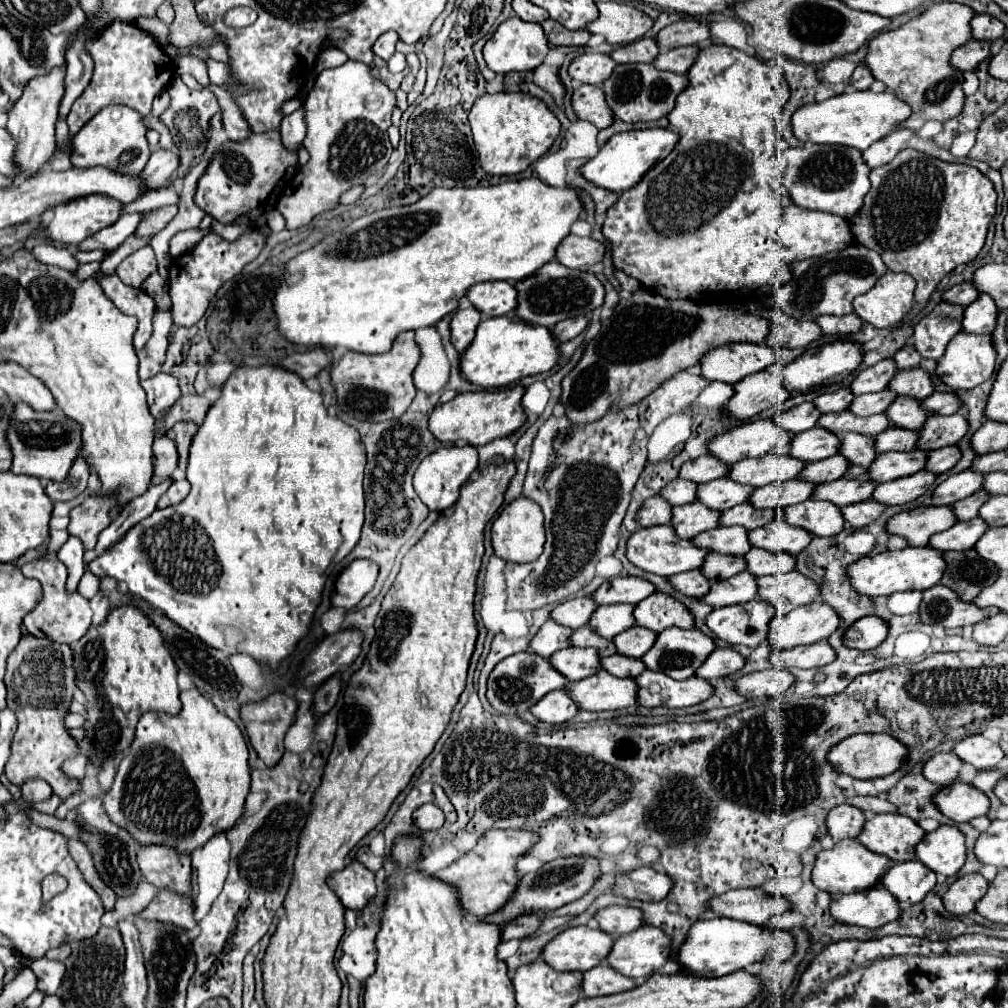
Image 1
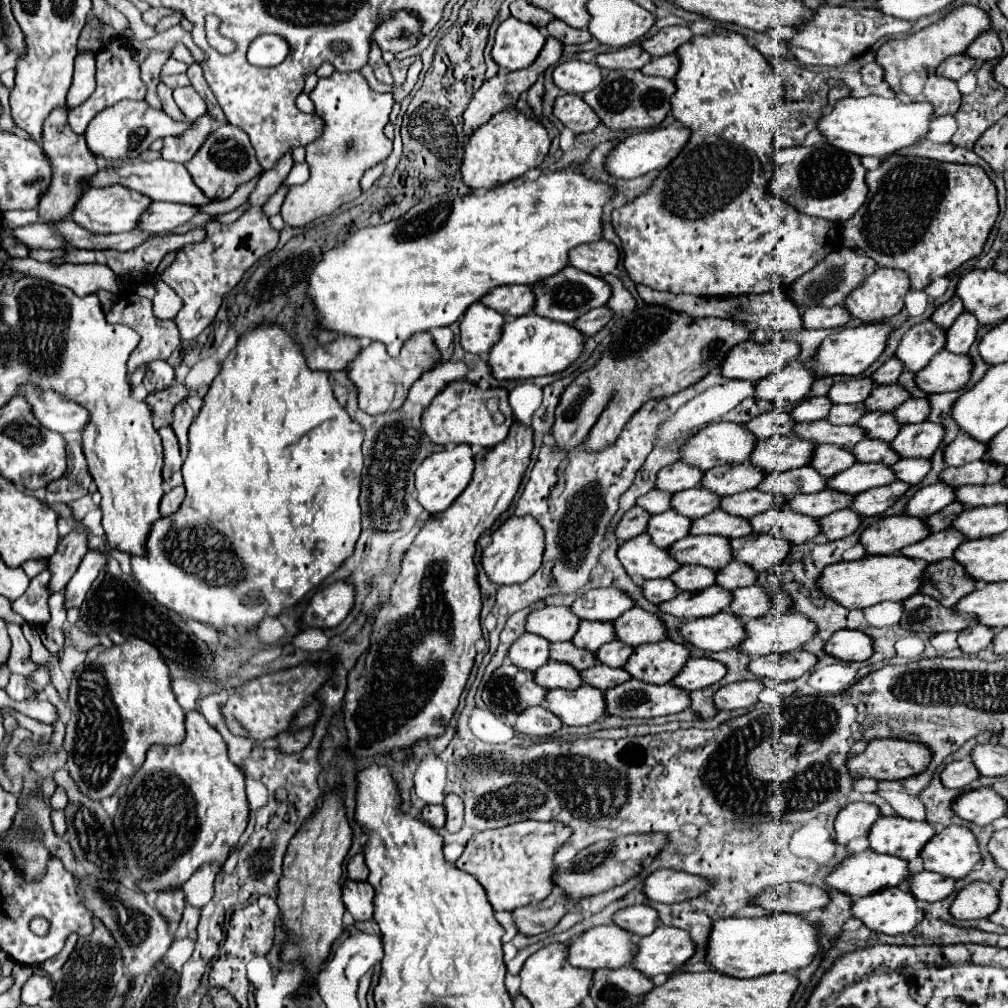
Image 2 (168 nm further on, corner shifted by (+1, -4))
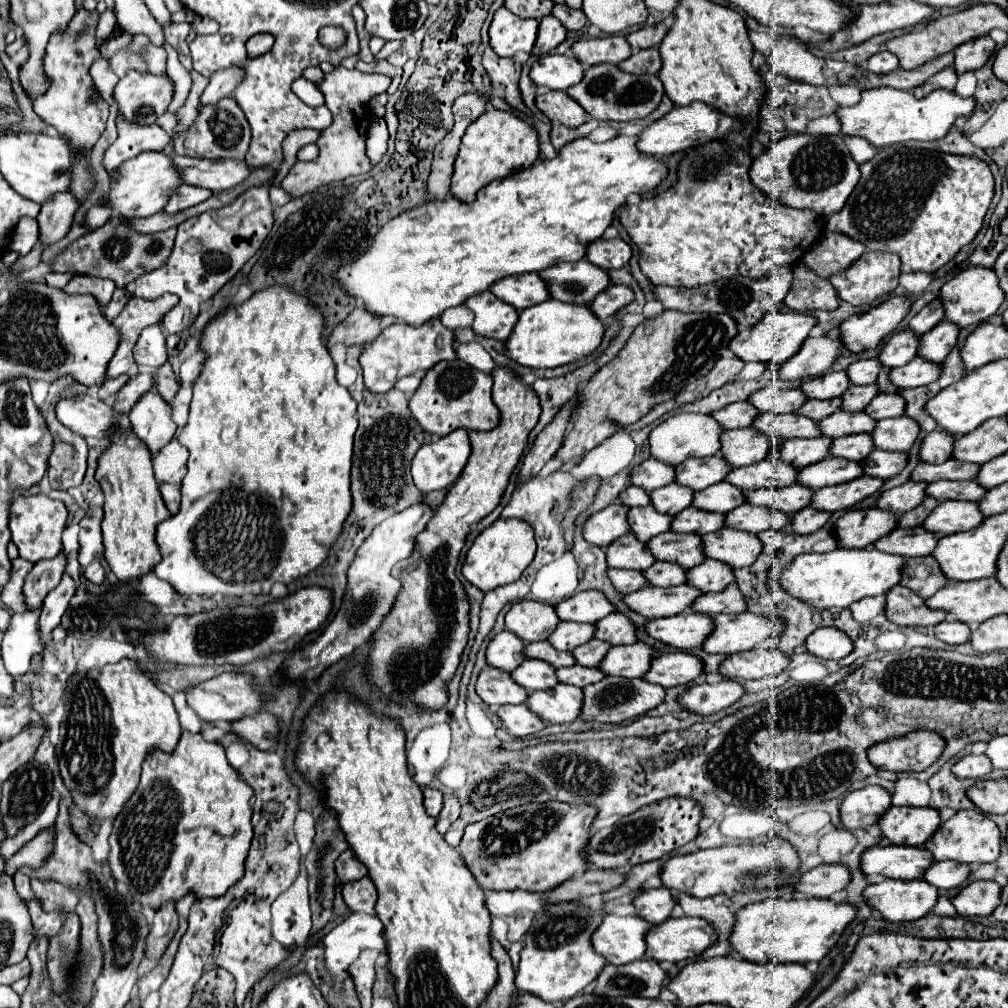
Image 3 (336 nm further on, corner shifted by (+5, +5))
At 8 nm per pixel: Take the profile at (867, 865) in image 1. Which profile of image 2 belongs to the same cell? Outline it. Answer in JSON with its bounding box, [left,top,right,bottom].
[826,850,912,900]

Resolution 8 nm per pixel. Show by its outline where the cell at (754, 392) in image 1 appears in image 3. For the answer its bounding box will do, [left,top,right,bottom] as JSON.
[778,335,842,381]

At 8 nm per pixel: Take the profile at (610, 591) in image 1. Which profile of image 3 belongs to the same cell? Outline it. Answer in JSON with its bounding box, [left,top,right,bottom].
[556,589,614,623]

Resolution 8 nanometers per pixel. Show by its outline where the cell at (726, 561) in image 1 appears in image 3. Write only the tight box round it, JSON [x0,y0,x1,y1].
[644,561,686,587]

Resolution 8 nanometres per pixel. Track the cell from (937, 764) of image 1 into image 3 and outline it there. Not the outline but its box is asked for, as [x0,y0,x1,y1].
[952,755,992,779]

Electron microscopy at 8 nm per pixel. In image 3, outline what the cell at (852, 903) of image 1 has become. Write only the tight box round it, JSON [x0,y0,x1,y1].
[864,879,938,923]

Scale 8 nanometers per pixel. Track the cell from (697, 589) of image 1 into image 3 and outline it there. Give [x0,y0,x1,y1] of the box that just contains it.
[608,569,648,593]

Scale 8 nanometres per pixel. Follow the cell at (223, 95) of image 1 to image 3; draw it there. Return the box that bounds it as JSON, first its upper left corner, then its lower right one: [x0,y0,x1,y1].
[164,23,192,71]

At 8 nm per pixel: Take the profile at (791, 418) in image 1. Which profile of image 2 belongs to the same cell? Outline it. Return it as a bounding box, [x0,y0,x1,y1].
[744,410,794,440]

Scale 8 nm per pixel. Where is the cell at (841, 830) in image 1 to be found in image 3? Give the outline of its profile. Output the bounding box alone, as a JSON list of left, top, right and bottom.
[840,787,890,829]

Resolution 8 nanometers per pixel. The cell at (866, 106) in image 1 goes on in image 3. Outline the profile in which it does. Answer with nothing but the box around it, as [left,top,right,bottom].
[836,87,974,147]

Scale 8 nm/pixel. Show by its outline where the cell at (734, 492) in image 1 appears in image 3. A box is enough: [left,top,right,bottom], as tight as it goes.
[650,483,694,515]

